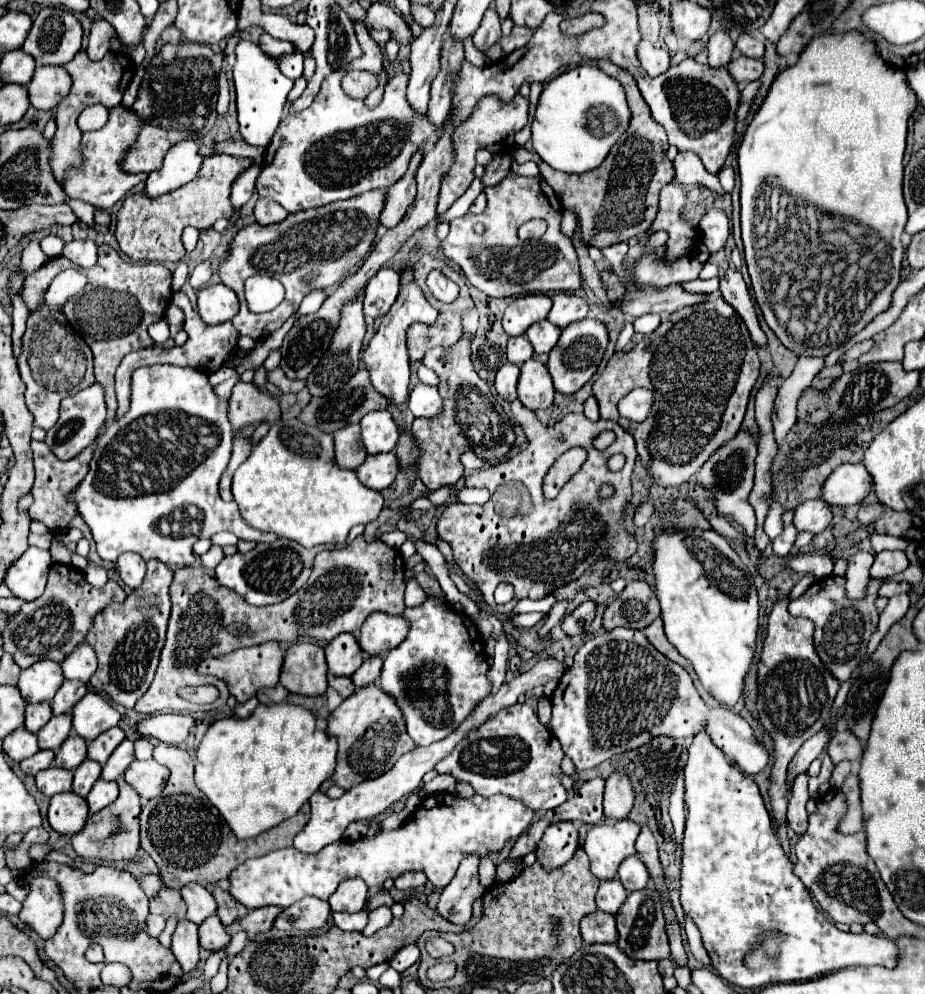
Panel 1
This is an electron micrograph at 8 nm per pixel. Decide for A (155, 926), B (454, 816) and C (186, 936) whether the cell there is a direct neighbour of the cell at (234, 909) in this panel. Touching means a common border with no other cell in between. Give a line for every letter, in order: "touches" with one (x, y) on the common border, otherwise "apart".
A: apart
B: touches (237, 900)
C: apart

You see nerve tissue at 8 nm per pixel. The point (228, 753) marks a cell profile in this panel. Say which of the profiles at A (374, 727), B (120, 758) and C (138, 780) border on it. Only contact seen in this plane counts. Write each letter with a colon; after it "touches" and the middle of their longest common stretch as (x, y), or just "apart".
A: touches (335, 758)
B: apart
C: apart

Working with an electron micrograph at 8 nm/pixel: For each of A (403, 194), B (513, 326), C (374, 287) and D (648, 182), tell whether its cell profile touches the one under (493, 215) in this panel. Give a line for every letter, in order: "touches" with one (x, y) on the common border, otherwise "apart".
A: apart
B: touches (530, 293)
C: apart
D: touches (552, 190)

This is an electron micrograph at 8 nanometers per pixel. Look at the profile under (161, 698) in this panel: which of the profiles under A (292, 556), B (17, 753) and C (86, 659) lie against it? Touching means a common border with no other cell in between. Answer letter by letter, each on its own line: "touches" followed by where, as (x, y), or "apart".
A: touches (275, 602)
B: apart
C: apart

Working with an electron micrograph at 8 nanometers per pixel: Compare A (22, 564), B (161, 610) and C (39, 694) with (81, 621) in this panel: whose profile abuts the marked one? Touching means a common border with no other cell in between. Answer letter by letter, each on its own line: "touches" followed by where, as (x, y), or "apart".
A: touches (44, 587)
B: touches (100, 611)
C: touches (41, 660)

